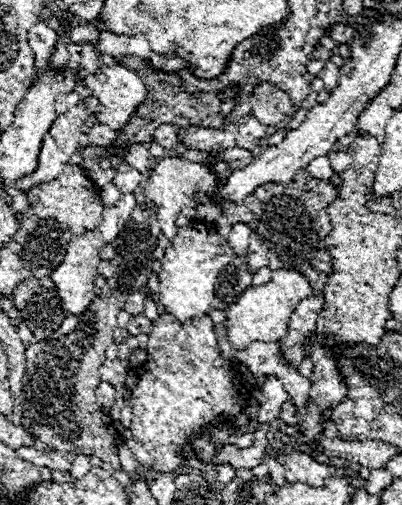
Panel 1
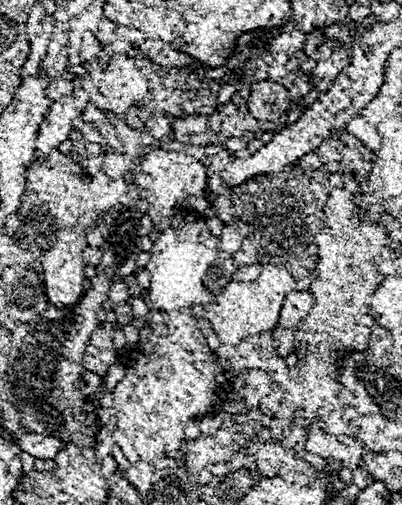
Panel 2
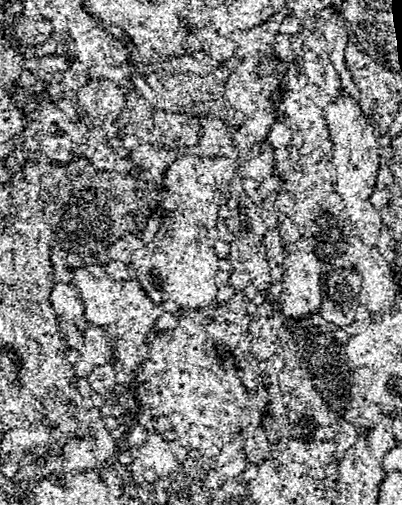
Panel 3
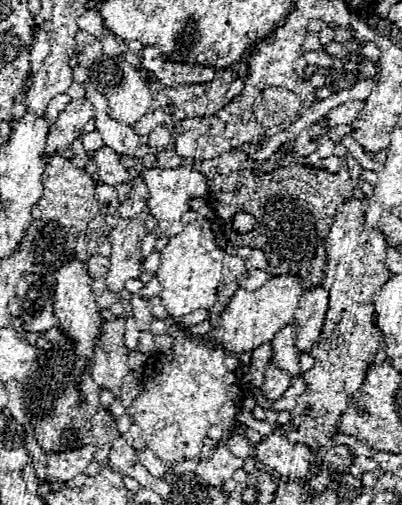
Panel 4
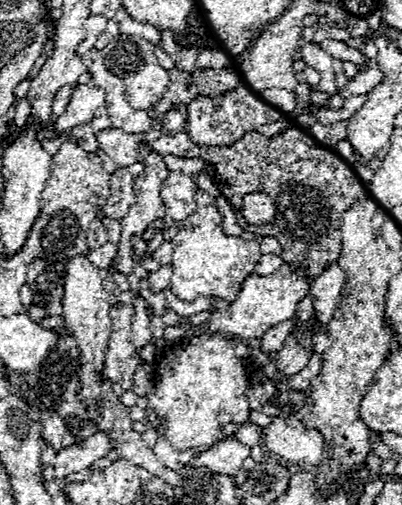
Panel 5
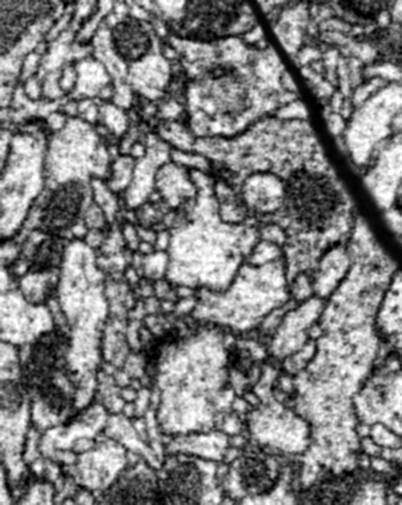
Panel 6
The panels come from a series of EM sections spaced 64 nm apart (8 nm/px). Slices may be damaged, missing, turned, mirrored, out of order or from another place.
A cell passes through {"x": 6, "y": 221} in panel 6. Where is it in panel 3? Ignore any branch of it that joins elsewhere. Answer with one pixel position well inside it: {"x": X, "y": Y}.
{"x": 355, "y": 154}

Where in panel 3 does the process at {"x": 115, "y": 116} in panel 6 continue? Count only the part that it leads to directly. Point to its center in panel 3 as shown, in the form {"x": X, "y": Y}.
{"x": 261, "y": 166}

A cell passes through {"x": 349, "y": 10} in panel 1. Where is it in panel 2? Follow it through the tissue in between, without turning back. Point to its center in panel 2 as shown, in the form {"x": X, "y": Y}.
{"x": 358, "y": 13}

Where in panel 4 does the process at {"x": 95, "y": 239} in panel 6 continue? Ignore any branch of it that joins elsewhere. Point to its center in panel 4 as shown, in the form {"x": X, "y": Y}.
{"x": 97, "y": 267}

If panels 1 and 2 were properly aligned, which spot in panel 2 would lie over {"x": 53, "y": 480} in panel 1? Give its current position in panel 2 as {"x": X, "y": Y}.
{"x": 33, "y": 466}

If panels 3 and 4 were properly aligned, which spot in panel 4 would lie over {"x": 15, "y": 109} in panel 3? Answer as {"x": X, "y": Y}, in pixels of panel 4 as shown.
{"x": 360, "y": 115}

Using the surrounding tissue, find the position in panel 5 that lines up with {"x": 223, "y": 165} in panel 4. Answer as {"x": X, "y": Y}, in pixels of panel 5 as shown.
{"x": 237, "y": 149}

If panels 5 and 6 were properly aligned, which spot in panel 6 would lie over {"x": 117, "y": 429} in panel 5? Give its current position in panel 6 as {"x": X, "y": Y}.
{"x": 107, "y": 408}

